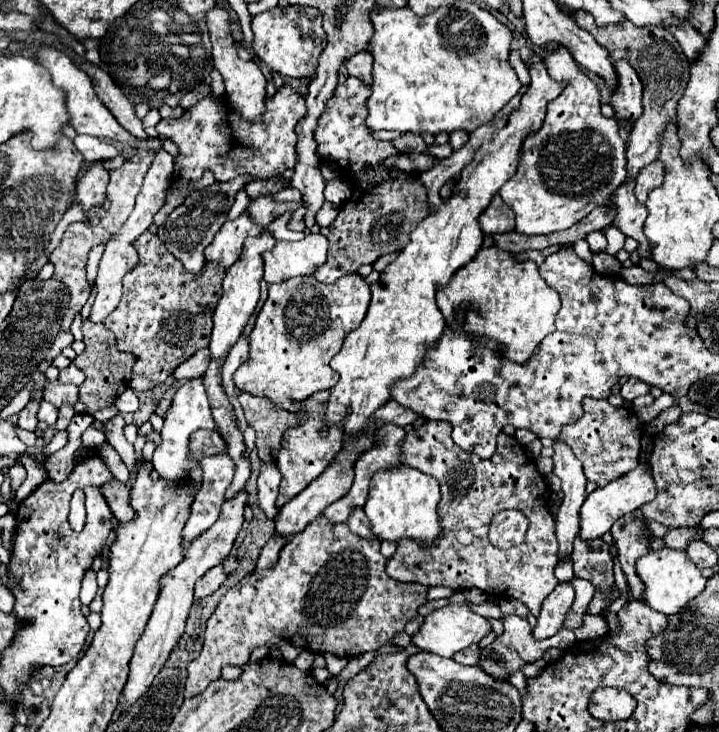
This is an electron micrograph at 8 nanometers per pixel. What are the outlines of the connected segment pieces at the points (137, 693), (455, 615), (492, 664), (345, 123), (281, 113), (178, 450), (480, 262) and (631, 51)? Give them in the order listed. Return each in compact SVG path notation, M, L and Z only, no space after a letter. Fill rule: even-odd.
M241 492L233 500L225 502L223 510L221 510L221 516L215 522L215 526L205 530L203 536L195 538L195 542L191 542L191 546L185 548L183 562L179 566L171 568L171 572L161 578L161 592L159 592L159 598L155 602L153 614L149 618L149 624L147 624L145 632L141 634L139 642L135 644L135 654L133 654L133 658L129 662L129 678L127 678L127 686L123 688L123 698L121 698L121 704L119 704L119 714L121 716L147 692L147 688L151 686L153 678L159 674L159 670L167 662L173 646L183 636L185 622L187 622L189 610L193 606L193 586L195 586L195 582L207 570L211 570L213 566L221 564L223 558L227 558L231 554L233 542L235 542L235 538L237 538L237 534L241 530L241 524L243 524L245 500L247 500L247 494Z
M447 604L425 616L421 628L411 636L411 642L423 652L435 652L443 658L453 658L457 652L469 648L471 644L477 644L489 632L491 632L491 622L475 614L467 604Z
M505 616L503 618L503 626L505 626L505 632L503 636L495 638L495 642L483 652L481 656L481 662L479 662L479 668L483 668L487 674L491 674L493 678L501 678L501 680L507 680L511 672L515 670L521 670L527 662L535 662L543 656L545 650L549 648L563 648L567 650L567 646L571 646L575 642L575 634L571 630L561 630L559 634L551 636L551 638L545 638L545 640L535 640L533 634L531 634L531 626L525 618L521 616Z
M347 78L343 84L339 84L333 92L333 96L327 100L327 106L323 114L319 116L319 126L315 128L315 142L317 142L317 154L323 162L333 162L335 166L341 166L341 176L351 182L351 198L341 206L335 222L329 226L329 252L327 262L311 274L319 282L335 282L337 278L345 274L353 274L361 264L373 264L379 256L399 252L409 242L409 232L413 230L419 216L425 216L429 212L427 204L427 190L419 178L405 180L405 176L419 176L415 172L403 172L395 166L387 166L387 158L399 156L401 152L391 142L381 142L371 136L371 128L365 124L368 114L365 100L371 95L370 86L363 86L357 78Z
M283 84L275 96L265 98L265 112L259 120L247 120L237 110L233 110L227 100L207 96L193 108L185 110L179 118L161 120L157 124L157 132L179 146L173 176L181 178L175 180L175 184L181 192L185 192L185 184L189 184L193 178L201 178L205 170L211 170L219 182L227 182L241 174L247 174L253 180L281 176L297 162L295 126L303 114L307 114L305 98L297 94L289 84ZM223 128L227 128L229 140L223 140Z
M193 378L189 382L185 382L177 394L173 396L171 408L165 414L165 426L161 432L161 444L157 446L155 454L153 454L153 466L155 470L165 478L165 480L185 480L187 472L197 466L197 462L191 462L187 458L189 454L189 436L193 430L199 428L211 428L217 432L217 426L211 418L211 408L207 402L207 394L203 388L203 380L201 378Z
M497 246L481 248L467 266L459 268L451 276L451 284L437 290L437 304L447 322L455 322L455 312L461 306L467 308L463 330L475 334L475 338L479 340L497 340L497 344L503 348L503 354L513 362L527 362L527 358L535 352L541 340L555 330L553 322L561 306L559 294L539 276L537 264L533 260L521 262L513 252L503 252Z
M585 12L575 14L575 24L591 32L593 38L599 44L603 44L603 48L609 52L611 62L627 60L643 82L643 114L631 130L629 146L625 154L627 156L627 180L633 180L637 178L641 168L645 168L657 158L661 132L677 116L677 102L683 96L683 90L689 80L689 60L681 54L681 46L677 44L673 34L663 28L651 28L651 26L639 28L629 20L625 20L619 26L597 28L591 14L585 14Z

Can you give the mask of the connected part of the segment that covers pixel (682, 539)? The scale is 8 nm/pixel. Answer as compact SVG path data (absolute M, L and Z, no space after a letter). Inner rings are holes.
M695 526L695 528L673 528L665 536L665 544L669 548L685 550L685 546L689 546L689 542L695 540L695 538L699 538L699 540L703 538L703 528L701 526Z

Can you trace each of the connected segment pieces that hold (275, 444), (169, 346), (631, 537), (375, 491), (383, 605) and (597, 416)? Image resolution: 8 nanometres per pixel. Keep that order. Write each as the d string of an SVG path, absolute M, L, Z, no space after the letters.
M239 394L239 402L245 410L247 422L255 428L257 432L257 450L261 462L275 462L281 446L281 436L287 428L299 426L297 420L289 420L287 412L275 410L267 398L251 396L251 394Z
M149 230L137 238L135 248L139 250L139 262L125 274L121 304L103 324L115 334L117 348L135 356L131 388L140 392L165 382L181 362L209 346L213 312L219 294L223 294L221 282L227 270L213 262L205 262L201 276L195 278L169 254L159 236Z
M633 514L619 518L611 526L613 540L617 542L617 558L627 578L627 586L631 590L633 600L643 598L643 584L639 582L639 576L635 574L635 562L639 556L649 552L649 542L651 542L651 538L643 540L643 536L639 536L643 534L643 530L647 530L647 526L641 520L637 520Z
M399 462L393 470L379 470L373 474L369 484L369 498L363 510L371 520L373 532L381 540L397 542L403 536L411 536L431 544L441 532L437 516L439 496L439 482L435 478Z
M319 516L315 522L311 522L303 532L295 534L295 536L285 544L285 548L281 550L279 560L277 560L275 566L271 566L271 568L267 568L267 570L253 570L253 572L247 574L243 580L239 580L239 582L221 598L219 606L215 608L213 616L211 616L209 622L207 622L207 628L205 628L205 644L203 644L201 654L199 654L199 658L195 658L195 660L187 666L189 676L187 676L187 684L185 684L185 698L197 696L197 694L200 694L207 688L209 682L213 682L215 678L220 678L221 668L223 668L223 666L227 666L227 664L229 664L229 666L243 666L243 664L247 664L251 652L253 652L255 648L263 646L263 644L265 644L269 638L273 638L273 636L289 638L289 642L299 644L299 646L303 646L305 650L311 650L311 652L317 652L317 654L331 652L331 654L335 654L335 656L353 658L353 656L359 656L359 654L369 652L369 650L379 650L379 648L385 646L397 632L403 632L403 630L405 630L405 624L407 624L413 616L417 616L417 608L419 608L421 604L427 602L425 594L427 594L429 588L423 586L423 584L407 584L407 582L399 582L399 580L389 578L387 572L385 572L387 560L385 560L385 556L379 552L379 546L381 546L379 540L359 538L357 534L351 534L351 530L347 530L347 524L345 524L345 522L343 522L343 524L331 524L331 522L327 522L323 516Z
M585 398L583 410L585 414L577 422L563 426L557 440L571 446L575 458L583 464L583 472L589 482L595 482L597 486L607 486L609 482L621 478L639 464L639 440L643 426L633 410L613 408L605 400Z

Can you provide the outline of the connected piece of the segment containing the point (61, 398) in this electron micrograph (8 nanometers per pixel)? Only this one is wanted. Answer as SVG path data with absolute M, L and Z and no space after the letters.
M57 380L47 382L41 392L43 392L43 400L55 404L57 408L59 408L61 404L75 404L75 402L79 400L75 386L71 386L71 384L61 384L61 382L57 382Z

